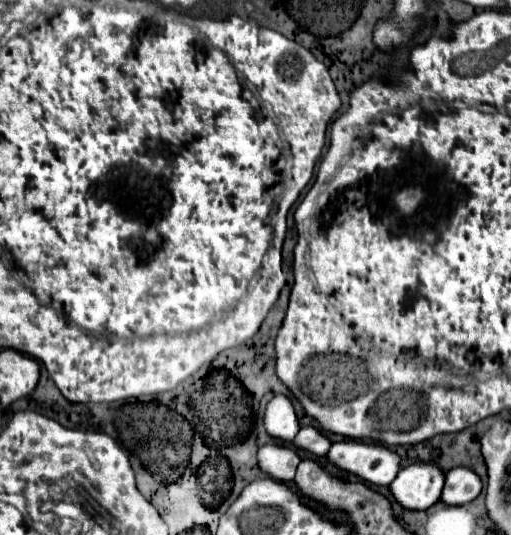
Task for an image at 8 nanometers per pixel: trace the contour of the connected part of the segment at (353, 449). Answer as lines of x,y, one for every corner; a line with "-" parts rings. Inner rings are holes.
337,442
327,452
327,462
373,486
389,486
399,472
399,456
367,442

